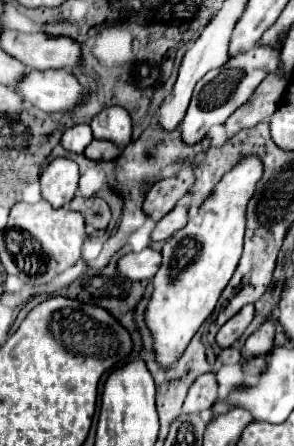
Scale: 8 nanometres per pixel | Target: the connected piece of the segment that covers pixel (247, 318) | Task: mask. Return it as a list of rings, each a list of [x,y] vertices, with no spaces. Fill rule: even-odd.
[[[245,305],[237,315],[233,315],[217,333],[217,345],[219,347],[229,347],[233,341],[237,341],[243,331],[249,327],[249,323],[253,321],[253,313],[255,307],[253,305]]]

